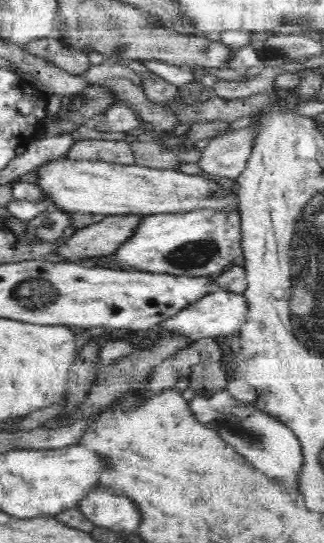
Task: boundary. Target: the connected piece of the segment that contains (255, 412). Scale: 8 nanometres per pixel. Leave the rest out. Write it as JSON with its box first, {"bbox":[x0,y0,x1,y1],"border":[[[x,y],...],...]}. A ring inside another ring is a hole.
{"bbox":[192,389,302,488],"border":[[[227,389],[221,392],[196,395],[192,400],[192,409],[196,413],[196,419],[214,428],[227,444],[230,444],[238,453],[241,453],[255,468],[269,476],[277,476],[277,480],[289,480],[293,488],[297,488],[298,472],[302,467],[302,448],[294,432],[287,428],[282,422],[259,410],[254,404],[238,402],[231,396]]]}

